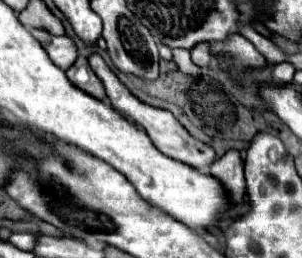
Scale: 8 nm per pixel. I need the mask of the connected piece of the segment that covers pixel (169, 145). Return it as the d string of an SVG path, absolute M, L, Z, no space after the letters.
M92 53L92 55L88 57L88 63L90 63L92 71L102 79L102 83L104 83L104 87L106 87L106 95L110 97L112 107L114 107L116 111L120 111L122 115L126 115L130 121L142 125L142 127L146 129L146 133L150 135L150 139L152 139L152 143L156 145L158 151L162 151L164 155L168 155L168 157L172 157L172 159L184 161L184 163L188 163L188 165L192 165L192 167L196 167L196 169L200 169L200 171L206 171L206 169L216 161L216 151L214 151L210 145L206 145L206 143L194 139L194 137L178 123L178 119L176 119L168 109L152 107L152 105L140 101L136 95L132 95L132 91L114 75L114 71L106 65L106 61L104 61L98 53Z

